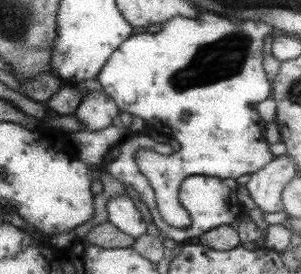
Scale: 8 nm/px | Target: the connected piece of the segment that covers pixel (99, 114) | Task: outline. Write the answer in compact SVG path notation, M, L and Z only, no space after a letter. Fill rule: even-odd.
M89 90L73 115L83 122L81 126L85 130L97 131L111 126L113 118L120 113L118 105L107 92Z

